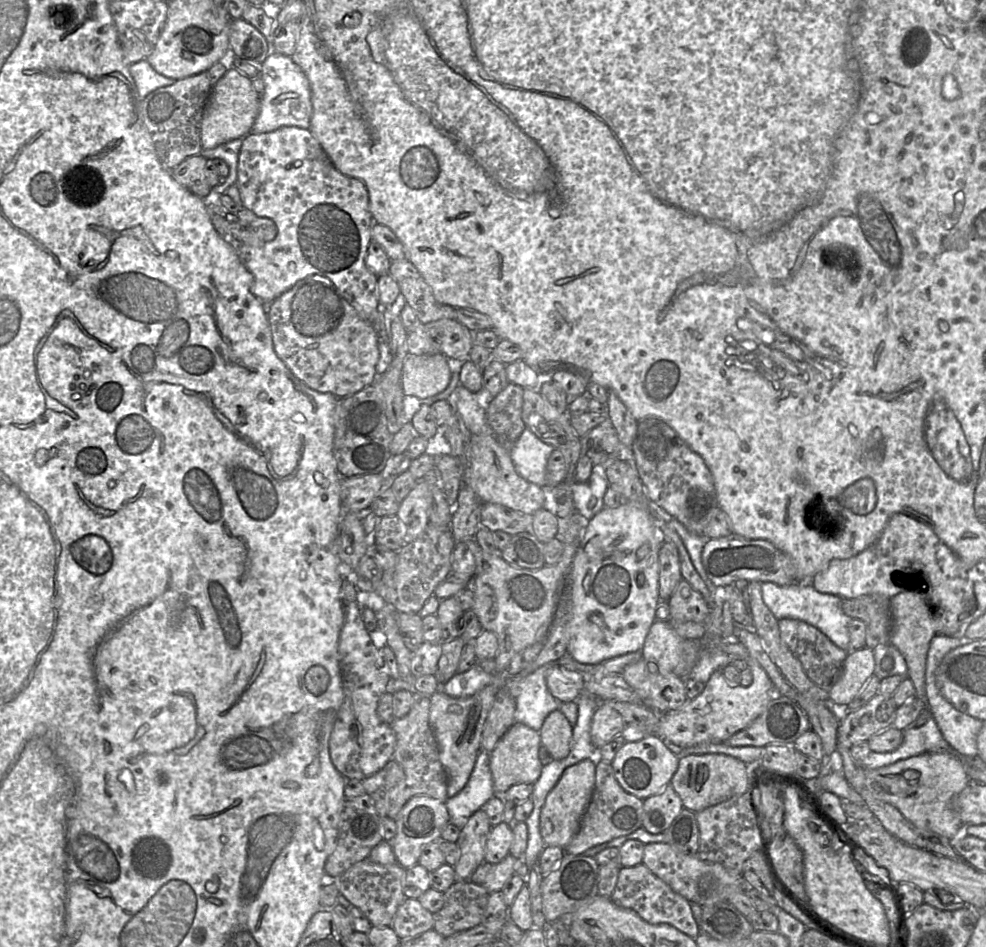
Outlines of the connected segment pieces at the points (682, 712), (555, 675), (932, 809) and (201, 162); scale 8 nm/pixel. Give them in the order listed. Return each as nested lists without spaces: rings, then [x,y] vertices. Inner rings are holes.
[[[748,656],[744,658],[752,673],[752,683],[748,687],[730,686],[722,670],[715,671],[706,682],[703,692],[676,710],[659,713],[656,733],[650,733],[636,726],[626,725],[621,736],[626,742],[637,742],[649,735],[657,735],[666,743],[682,748],[701,743],[722,743],[737,732],[748,727],[766,708],[776,694],[766,671]]]
[[[559,664],[548,669],[546,684],[551,695],[560,703],[577,701],[585,692],[585,676]]]
[[[924,753],[877,769],[865,769],[859,764],[856,774],[849,779],[850,786],[861,797],[874,797],[891,804],[916,827],[933,831],[949,840],[964,832],[964,824],[953,808],[953,800],[970,782],[960,757],[950,753]]]
[[[200,154],[187,157],[171,170],[171,175],[181,186],[206,200],[207,207],[208,194],[212,187],[209,186],[205,178],[206,161],[207,159]]]

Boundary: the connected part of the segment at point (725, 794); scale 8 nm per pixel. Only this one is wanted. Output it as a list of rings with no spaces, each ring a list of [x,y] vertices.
[[[724,754],[687,755],[679,759],[670,785],[682,800],[684,808],[697,813],[732,797],[744,794],[752,786],[746,763]]]

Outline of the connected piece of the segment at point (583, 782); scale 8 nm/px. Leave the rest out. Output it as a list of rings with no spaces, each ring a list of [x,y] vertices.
[[[596,758],[586,759],[568,767],[549,792],[540,812],[540,834],[546,846],[564,849],[577,833],[595,785]]]

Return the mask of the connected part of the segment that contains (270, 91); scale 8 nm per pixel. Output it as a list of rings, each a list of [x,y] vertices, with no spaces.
[[[271,51],[260,65],[260,76],[264,82],[264,94],[250,133],[267,133],[285,126],[309,129],[312,117],[311,89],[301,67],[290,56]]]

